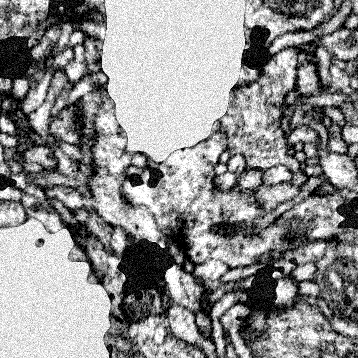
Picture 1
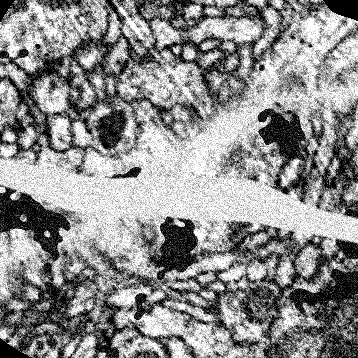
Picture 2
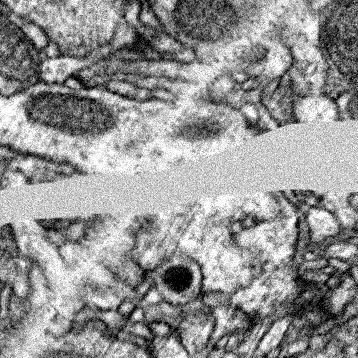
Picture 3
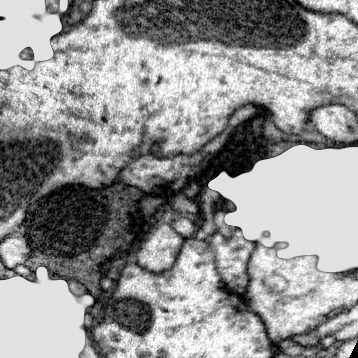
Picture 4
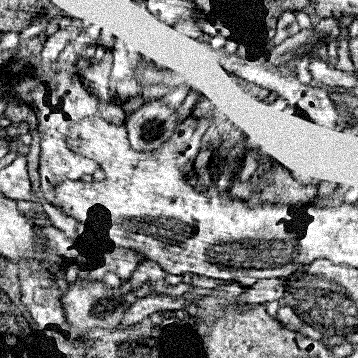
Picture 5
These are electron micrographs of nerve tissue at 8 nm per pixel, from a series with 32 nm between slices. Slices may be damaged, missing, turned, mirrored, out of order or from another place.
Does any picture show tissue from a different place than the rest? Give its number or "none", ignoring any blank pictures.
4

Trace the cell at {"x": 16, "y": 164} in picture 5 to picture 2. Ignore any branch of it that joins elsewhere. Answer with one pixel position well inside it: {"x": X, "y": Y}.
{"x": 128, "y": 298}

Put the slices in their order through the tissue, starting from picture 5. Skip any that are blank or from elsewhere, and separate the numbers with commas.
5, 3, 2, 1

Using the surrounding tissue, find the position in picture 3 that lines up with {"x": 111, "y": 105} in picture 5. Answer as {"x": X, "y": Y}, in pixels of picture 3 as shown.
{"x": 214, "y": 306}

